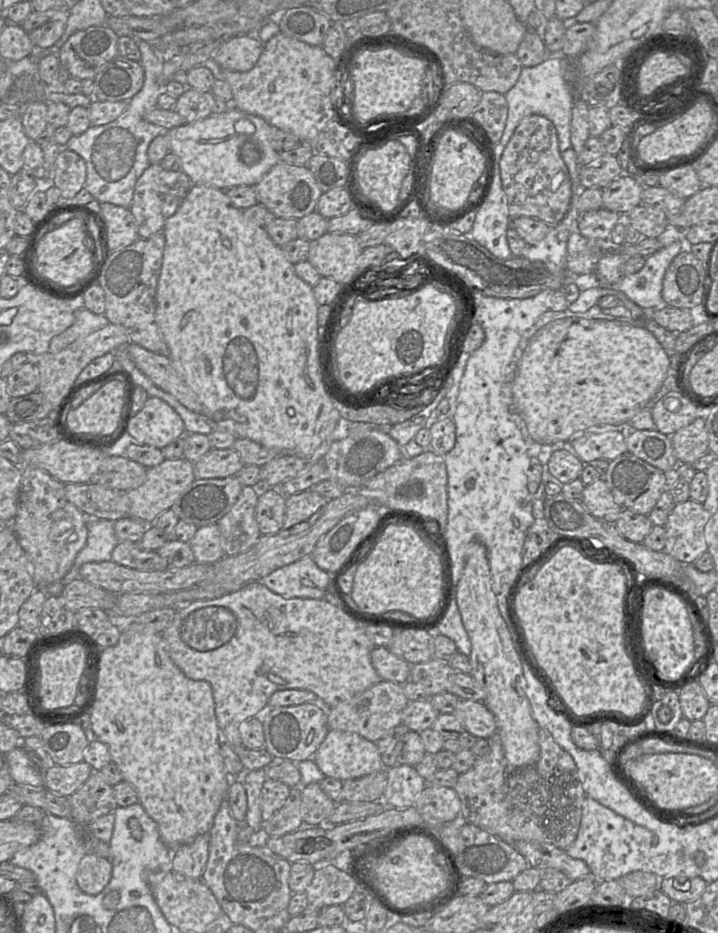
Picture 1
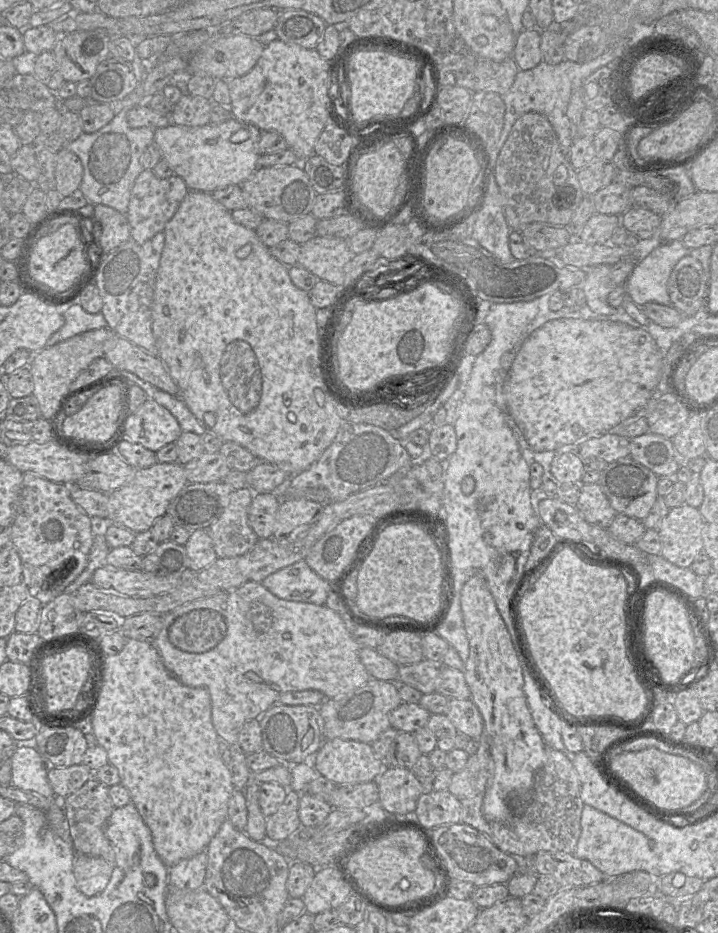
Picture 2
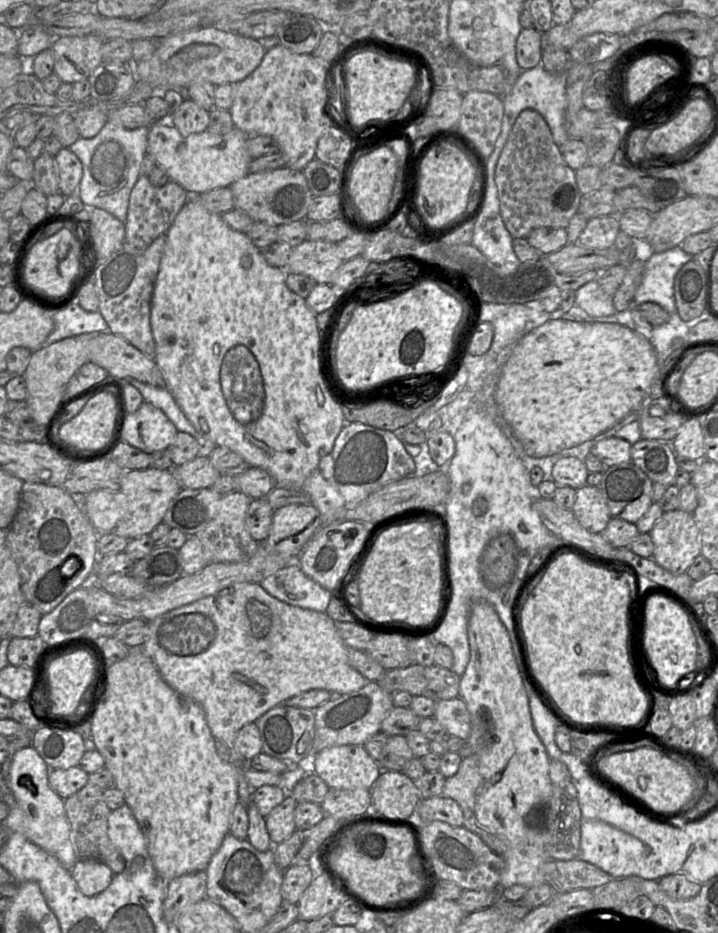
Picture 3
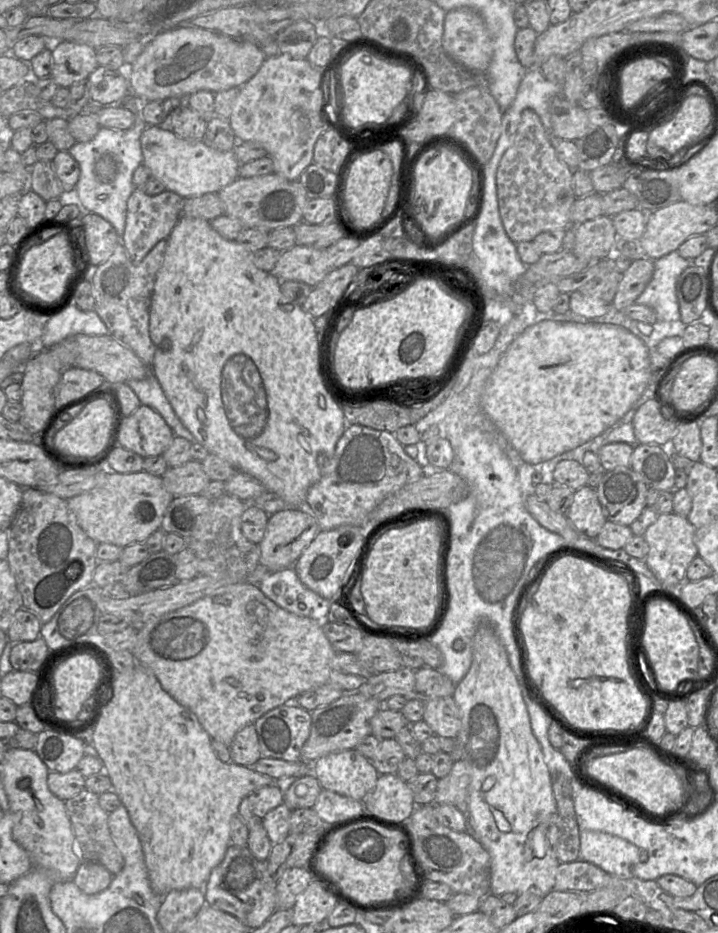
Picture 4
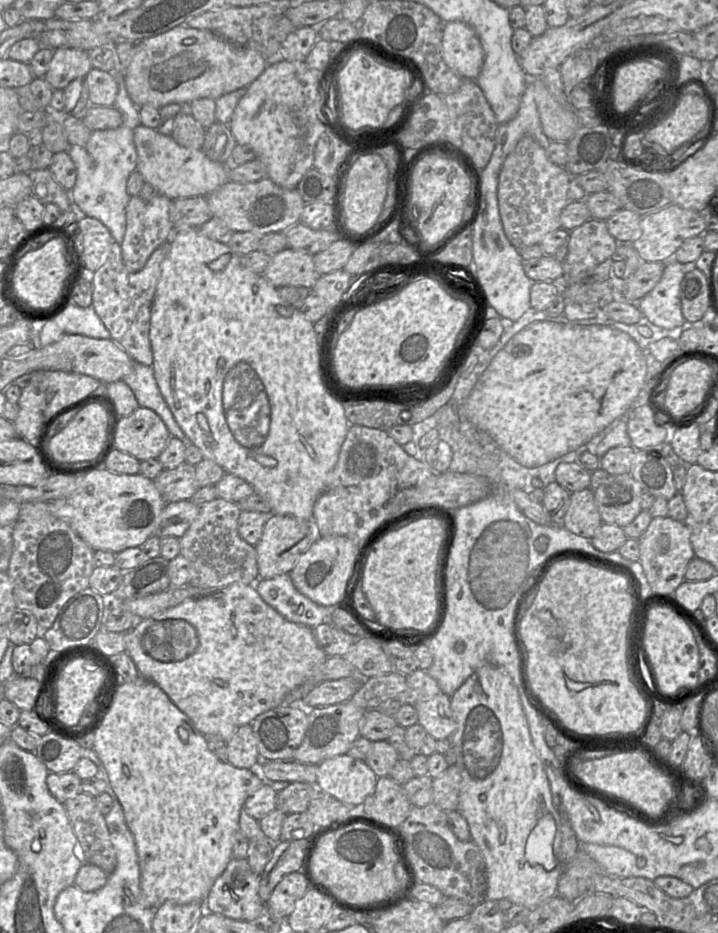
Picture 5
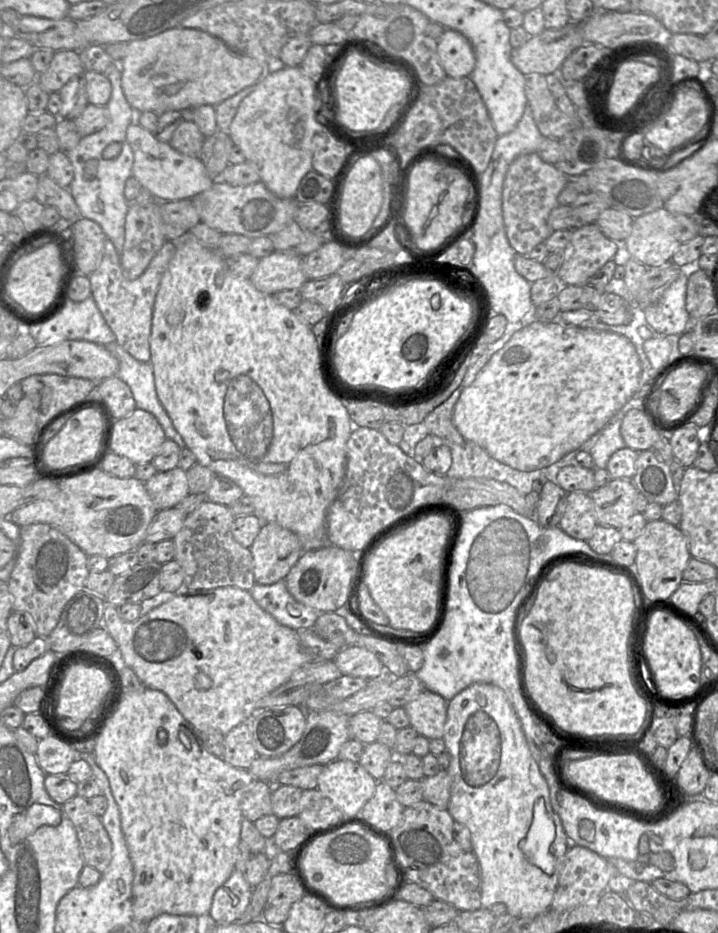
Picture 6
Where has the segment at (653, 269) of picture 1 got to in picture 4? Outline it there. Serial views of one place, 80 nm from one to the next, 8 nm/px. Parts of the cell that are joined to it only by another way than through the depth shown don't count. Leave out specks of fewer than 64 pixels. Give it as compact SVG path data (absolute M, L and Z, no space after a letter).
M677 250L654 260L653 276L635 303L651 307L657 321L679 320L676 283L681 273L692 264L693 260L681 257Z

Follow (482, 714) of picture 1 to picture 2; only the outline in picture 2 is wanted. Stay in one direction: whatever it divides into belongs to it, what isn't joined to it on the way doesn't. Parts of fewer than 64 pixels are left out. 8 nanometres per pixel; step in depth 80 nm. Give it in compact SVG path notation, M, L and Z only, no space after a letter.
M451 699L445 714L460 733L479 739L484 732L483 717L471 699Z

